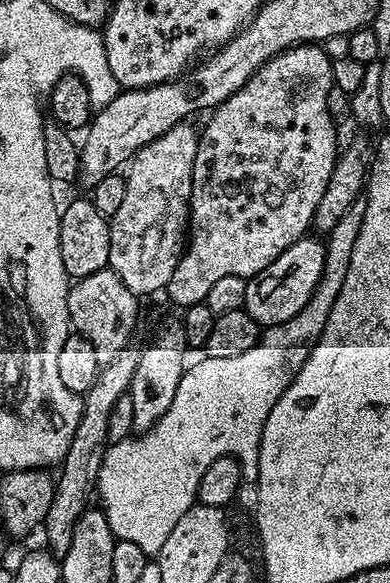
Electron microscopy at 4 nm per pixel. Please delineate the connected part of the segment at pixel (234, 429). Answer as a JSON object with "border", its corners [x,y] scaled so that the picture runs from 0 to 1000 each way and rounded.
{"border":[[[751,544],[721,557],[682,563],[659,592],[628,605],[608,605],[608,612],[513,612],[492,630],[487,624],[472,635],[464,660],[454,660],[454,681],[444,681],[444,695],[433,695],[413,722],[354,750],[308,753],[277,765],[254,813],[249,856],[264,861],[264,885],[279,894],[279,907],[297,926],[341,925],[379,955],[405,954],[413,935],[423,935],[423,921],[444,914],[444,901],[454,901],[479,875],[500,868],[515,818],[556,784],[600,780],[623,796],[626,823],[662,823],[664,765],[679,722],[700,695],[710,695],[723,681],[726,669],[782,626],[790,602],[831,564],[828,547]]]}

